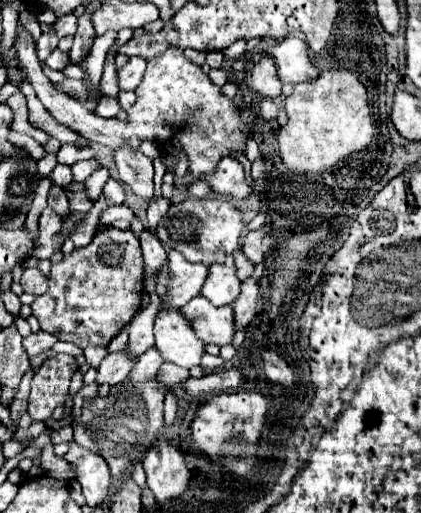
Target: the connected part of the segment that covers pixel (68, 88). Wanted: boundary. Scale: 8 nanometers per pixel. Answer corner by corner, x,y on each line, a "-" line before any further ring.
64,79
60,83
54,83
56,87
60,87
60,91
68,93
68,95
78,95
80,101
88,99
88,87
84,81
74,81
74,79

